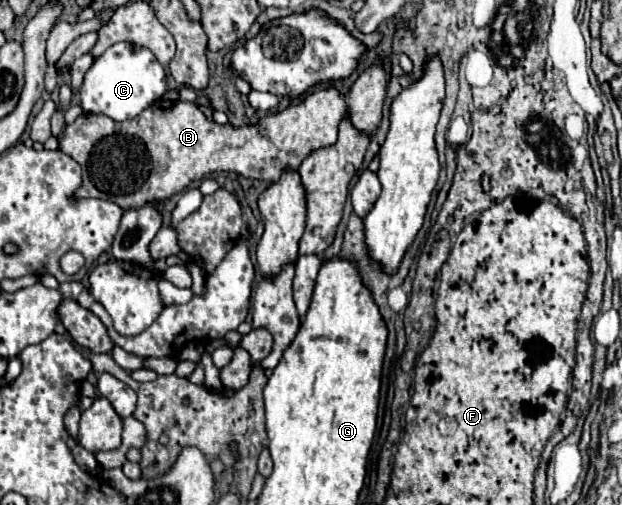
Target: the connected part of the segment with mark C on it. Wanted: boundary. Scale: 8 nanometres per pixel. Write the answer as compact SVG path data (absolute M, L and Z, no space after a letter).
M118 42L110 46L100 58L94 60L84 76L80 88L80 106L84 112L104 114L112 120L130 120L138 116L152 102L160 100L166 92L166 72L162 64L150 54L150 50L134 50L128 42Z

